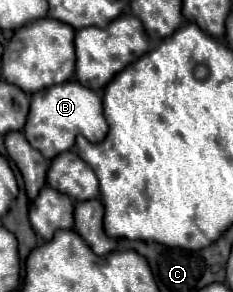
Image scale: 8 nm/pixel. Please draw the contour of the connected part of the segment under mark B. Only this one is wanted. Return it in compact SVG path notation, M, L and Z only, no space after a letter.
M77 80L39 90L31 98L31 112L23 134L27 142L31 142L31 146L35 146L49 160L59 156L61 152L71 150L79 134L83 134L89 142L103 142L103 138L107 136L107 120L103 116L101 96L93 90L87 90Z

